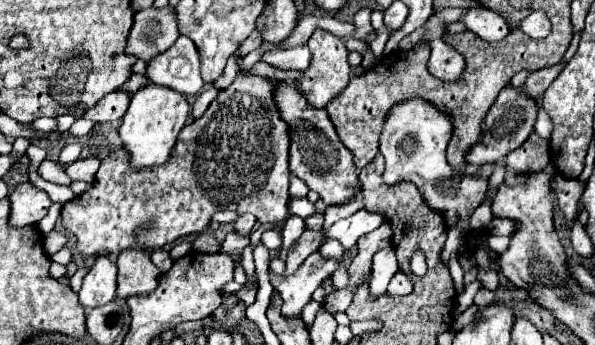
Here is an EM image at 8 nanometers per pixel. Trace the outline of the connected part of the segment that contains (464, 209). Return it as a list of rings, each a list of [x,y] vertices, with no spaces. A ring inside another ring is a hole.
[[[411,98],[397,106],[393,106],[383,132],[381,132],[381,154],[385,156],[385,182],[397,184],[403,180],[413,182],[419,190],[423,200],[429,208],[439,210],[447,222],[447,236],[451,244],[461,244],[465,236],[465,222],[469,222],[471,214],[485,202],[489,196],[489,182],[483,184],[461,184],[461,176],[449,166],[445,158],[445,148],[451,138],[451,118],[443,112],[439,112],[433,104]],[[451,220],[451,226],[449,226]]]

